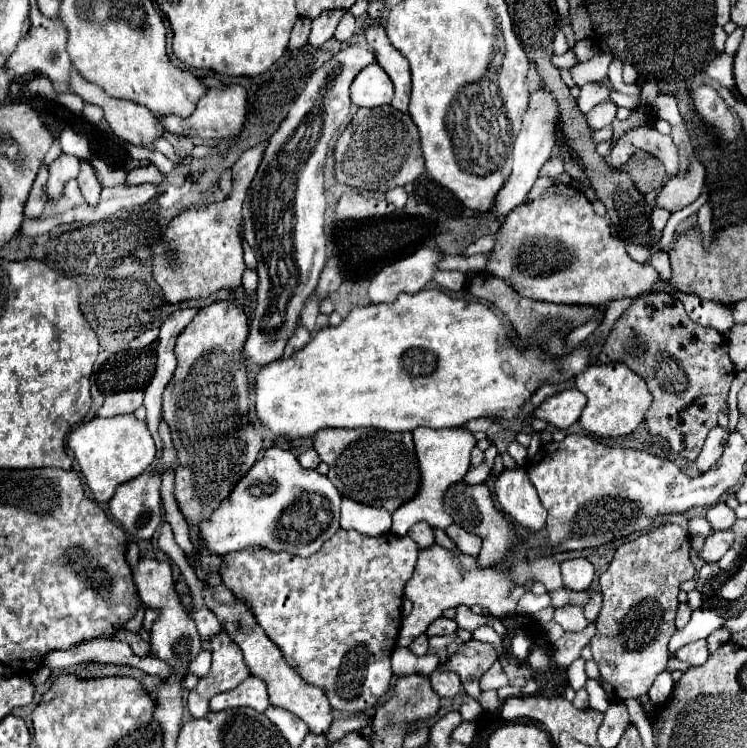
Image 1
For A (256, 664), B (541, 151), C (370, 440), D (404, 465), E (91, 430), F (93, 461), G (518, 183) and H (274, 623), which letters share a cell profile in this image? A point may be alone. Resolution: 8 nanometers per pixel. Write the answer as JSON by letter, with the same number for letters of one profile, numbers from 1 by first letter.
{"A":1,"B":2,"C":3,"D":3,"E":4,"F":4,"G":2,"H":5}

